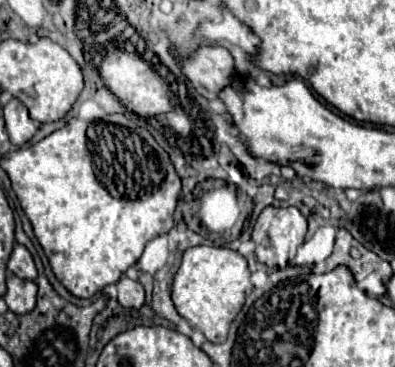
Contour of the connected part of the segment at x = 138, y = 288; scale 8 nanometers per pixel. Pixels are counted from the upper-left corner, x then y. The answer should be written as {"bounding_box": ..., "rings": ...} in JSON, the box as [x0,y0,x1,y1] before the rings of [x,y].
{"bounding_box":[116,275,144,309],"rings":[[[126,275],[116,283],[118,287],[118,303],[126,309],[140,309],[144,305],[144,289],[138,281],[128,279]]]}

